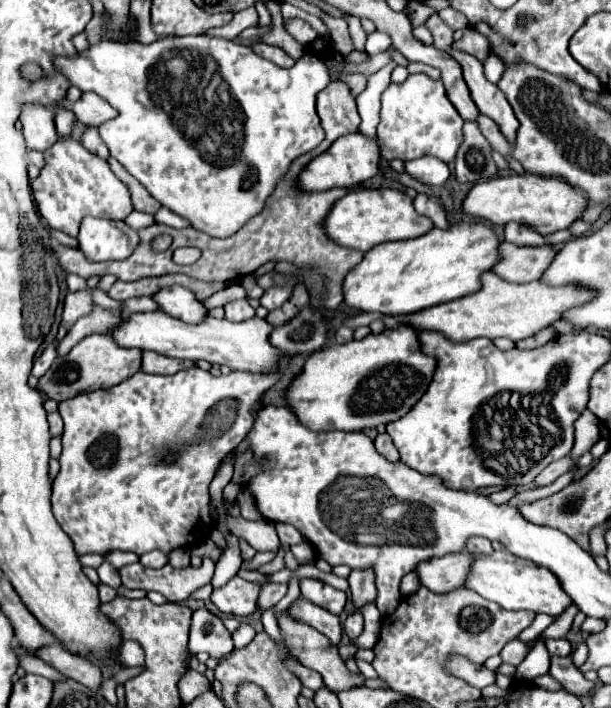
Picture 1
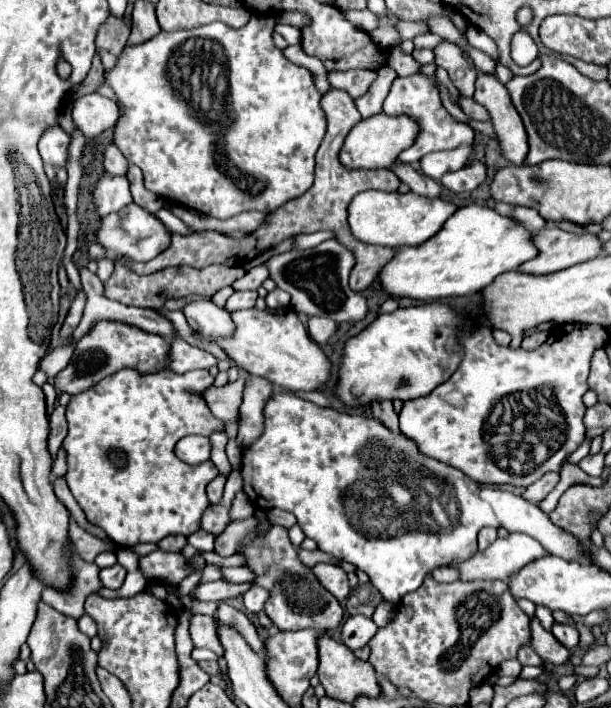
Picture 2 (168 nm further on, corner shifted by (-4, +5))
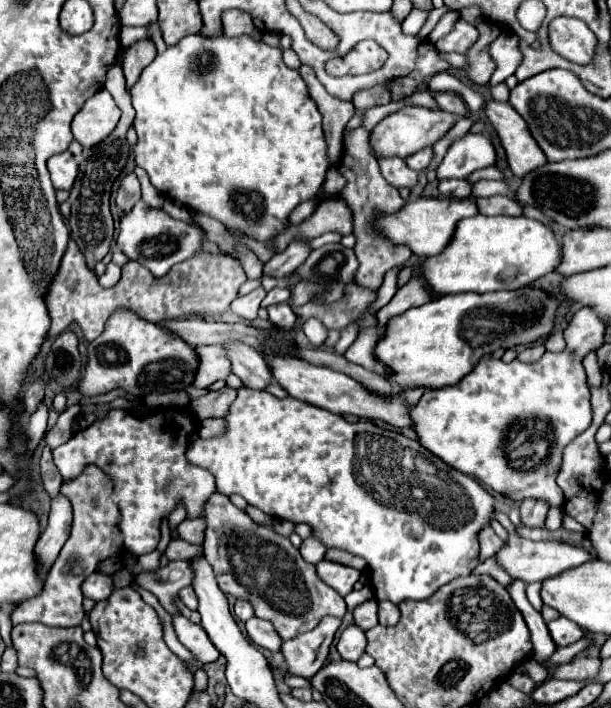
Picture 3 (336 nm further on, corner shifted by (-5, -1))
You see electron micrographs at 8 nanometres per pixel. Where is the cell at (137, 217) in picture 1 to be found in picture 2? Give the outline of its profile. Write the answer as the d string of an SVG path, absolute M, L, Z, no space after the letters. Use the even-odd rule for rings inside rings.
M162 208L158 214L156 214L156 218L170 230L170 232L190 232L186 226L184 226L184 222L182 220L178 220L170 210L166 210L166 208Z

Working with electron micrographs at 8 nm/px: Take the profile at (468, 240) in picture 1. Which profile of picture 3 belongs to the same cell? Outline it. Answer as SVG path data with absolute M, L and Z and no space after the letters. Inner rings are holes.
M477 214L457 224L451 246L439 256L427 258L421 268L421 276L435 294L517 290L553 272L561 258L561 242L543 222L527 216L489 218Z

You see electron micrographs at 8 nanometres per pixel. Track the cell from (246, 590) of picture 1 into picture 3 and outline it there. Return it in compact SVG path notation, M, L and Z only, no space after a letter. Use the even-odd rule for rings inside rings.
M191 586L183 588L183 590L179 592L179 598L181 598L181 602L183 602L189 610L197 610L197 596L195 596L195 592L193 592Z

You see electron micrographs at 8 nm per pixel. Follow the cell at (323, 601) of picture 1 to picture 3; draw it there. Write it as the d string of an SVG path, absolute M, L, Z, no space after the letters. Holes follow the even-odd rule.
M329 560L319 562L317 572L319 572L319 578L323 582L327 582L331 588L335 588L341 596L347 596L353 590L353 584L361 576L359 570L355 570L351 566L343 566L339 562L329 562Z

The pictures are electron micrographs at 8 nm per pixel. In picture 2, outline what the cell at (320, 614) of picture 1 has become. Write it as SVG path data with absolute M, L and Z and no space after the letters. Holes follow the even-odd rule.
M272 526L272 530L264 536L264 538L256 538L250 546L246 546L244 550L246 556L246 566L254 570L256 574L256 582L258 586L264 586L266 590L270 590L270 602L266 602L264 612L270 616L270 620L280 628L280 630L304 630L304 628L314 628L314 630L332 630L338 628L344 616L344 608L340 606L340 602L320 586L320 582L316 580L316 576L312 574L312 570L308 570L300 560L298 554L288 554L288 530L284 526Z

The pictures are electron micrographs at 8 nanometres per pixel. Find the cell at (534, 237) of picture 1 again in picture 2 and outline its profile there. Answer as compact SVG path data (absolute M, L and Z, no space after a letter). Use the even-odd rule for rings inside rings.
M498 202L498 204L496 204L496 212L502 214L502 216L506 216L506 218L516 220L516 222L522 224L522 226L526 226L526 230L528 230L530 234L536 234L536 232L540 232L540 230L546 226L546 220L544 220L538 212L534 212L532 208L510 206L510 204Z

